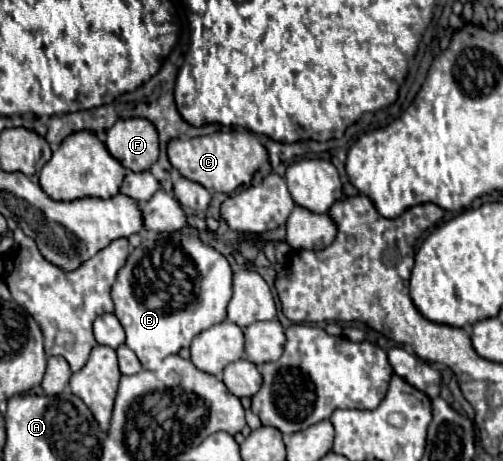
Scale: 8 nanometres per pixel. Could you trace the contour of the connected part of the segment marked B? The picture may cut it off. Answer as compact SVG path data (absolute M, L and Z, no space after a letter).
M184 232L144 234L144 236L142 236L142 244L140 244L138 248L132 248L132 250L130 250L130 254L128 254L128 258L126 258L126 264L118 270L116 282L114 282L114 286L112 286L112 300L114 300L114 306L116 306L114 314L116 314L116 318L120 320L124 332L126 332L126 346L138 356L138 360L142 362L142 366L144 366L146 370L156 370L156 368L160 366L160 362L162 362L166 356L178 354L180 348L188 348L190 342L192 342L192 338L194 338L196 334L200 334L202 330L206 330L206 328L210 328L210 326L214 326L214 324L218 324L218 322L222 322L222 320L226 320L226 306L228 306L228 302L230 302L230 296L232 296L232 268L230 268L226 256L222 256L218 250L214 250L212 246L208 246L206 242L202 242L200 238L188 236L188 234L184 234Z

